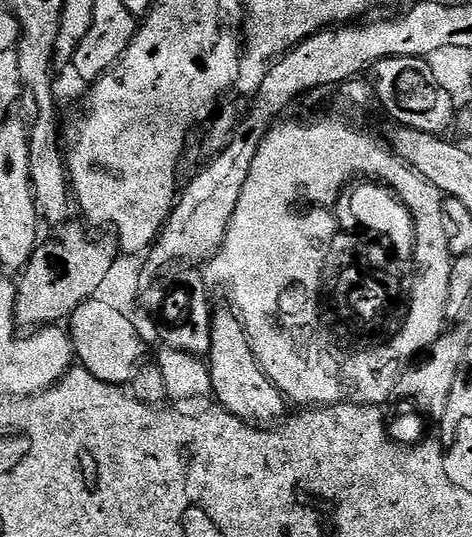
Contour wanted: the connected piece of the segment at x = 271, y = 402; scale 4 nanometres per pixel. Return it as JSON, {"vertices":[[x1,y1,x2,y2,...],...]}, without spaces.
{"vertices":[[229,307,215,311,211,318,211,348,208,353,214,399,236,418,255,426,270,426,287,415,288,401,282,391,262,373,252,354,246,328]]}

